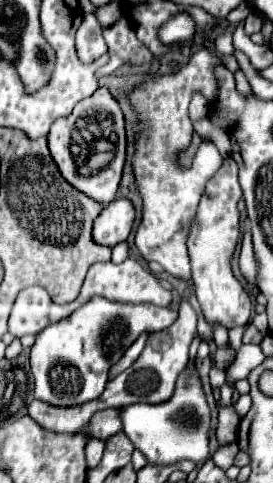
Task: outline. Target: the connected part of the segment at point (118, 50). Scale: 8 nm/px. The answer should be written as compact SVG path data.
M120 18L114 26L104 30L104 40L108 44L110 62L106 64L106 68L100 68L100 76L112 74L122 64L142 66L142 64L152 62L150 50L136 38L126 18Z

